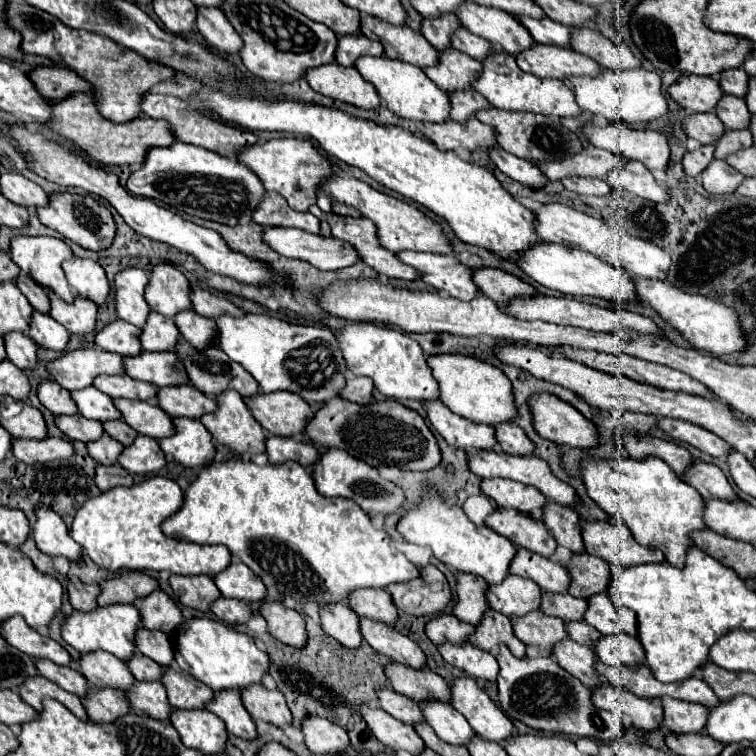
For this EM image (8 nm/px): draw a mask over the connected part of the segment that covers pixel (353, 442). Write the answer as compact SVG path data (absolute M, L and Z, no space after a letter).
M337 398L329 400L309 422L305 430L321 448L347 450L351 456L371 466L399 466L403 470L425 472L441 462L441 450L425 420L411 408L395 400L373 402L367 406Z

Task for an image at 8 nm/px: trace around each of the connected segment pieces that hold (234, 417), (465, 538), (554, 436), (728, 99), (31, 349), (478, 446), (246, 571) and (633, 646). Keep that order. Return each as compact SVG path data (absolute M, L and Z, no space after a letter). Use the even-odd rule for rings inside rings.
M225 390L217 396L217 404L219 408L215 412L201 416L213 440L241 456L263 454L267 434L253 418L245 400L235 390Z
M433 490L423 496L421 504L415 510L407 512L399 520L399 532L407 542L431 548L433 556L441 560L447 568L477 574L487 580L487 584L501 584L501 580L511 574L509 564L517 554L517 546L513 546L511 540L499 536L487 526L475 526L461 508L449 508L445 500Z
M537 394L529 400L533 424L539 436L569 448L597 448L601 444L597 424L587 420L571 404L551 394Z
M725 94L721 98L721 102L715 108L715 114L721 118L721 122L725 124L727 130L737 130L737 128L749 128L749 120L751 120L751 112L745 104L743 98L735 98Z
M19 332L5 334L5 348L7 348L7 358L21 370L33 370L39 364L37 358L39 346L33 344L33 340L27 334Z
M427 402L427 414L435 430L445 438L449 446L459 450L495 450L497 438L493 426L475 424L455 412L451 412L443 402Z
M233 562L225 572L215 576L215 584L225 598L237 598L245 602L263 602L267 588L263 580L245 564Z
M623 632L603 636L595 644L595 652L597 652L597 658L605 664L613 664L613 658L623 666L645 662L645 650L641 648L641 642Z

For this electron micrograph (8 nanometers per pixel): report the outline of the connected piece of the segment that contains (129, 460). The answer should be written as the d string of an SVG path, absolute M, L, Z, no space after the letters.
M137 436L135 442L131 446L127 446L123 450L123 454L119 456L119 464L129 474L149 476L149 474L157 474L161 468L165 468L167 460L155 438Z

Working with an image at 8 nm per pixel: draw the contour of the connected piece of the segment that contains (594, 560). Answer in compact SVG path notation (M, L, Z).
M575 554L571 564L567 566L571 574L569 594L575 598L589 598L593 594L605 594L609 588L609 580L613 576L609 562L593 554Z

